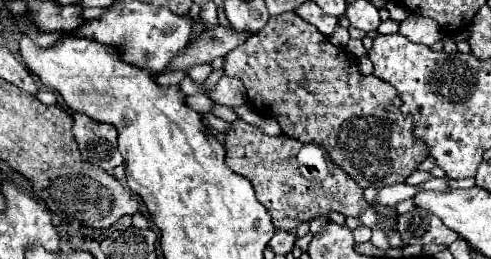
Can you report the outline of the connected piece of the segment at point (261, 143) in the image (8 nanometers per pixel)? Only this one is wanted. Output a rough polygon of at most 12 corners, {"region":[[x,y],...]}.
{"region":[[234,120],[226,166],[252,182],[276,230],[330,212],[358,218],[364,190],[324,148],[288,150]]}

